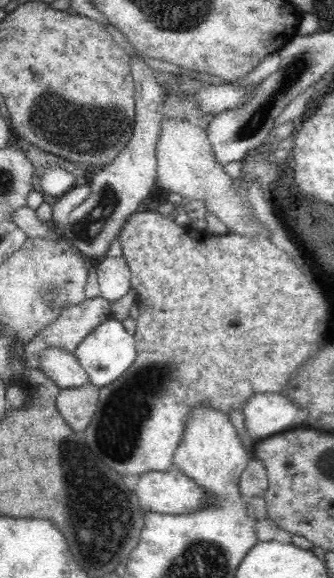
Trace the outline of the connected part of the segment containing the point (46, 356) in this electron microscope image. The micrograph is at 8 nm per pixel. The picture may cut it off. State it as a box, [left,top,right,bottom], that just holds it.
[37,347,90,389]

